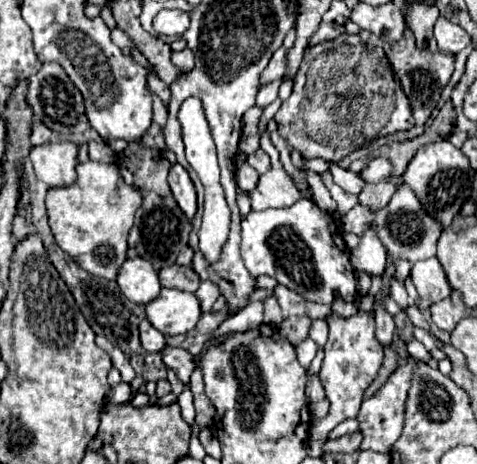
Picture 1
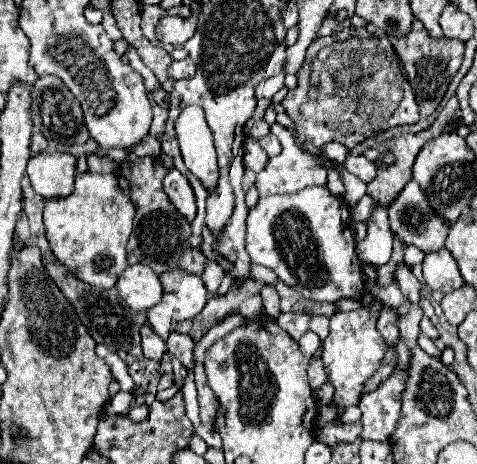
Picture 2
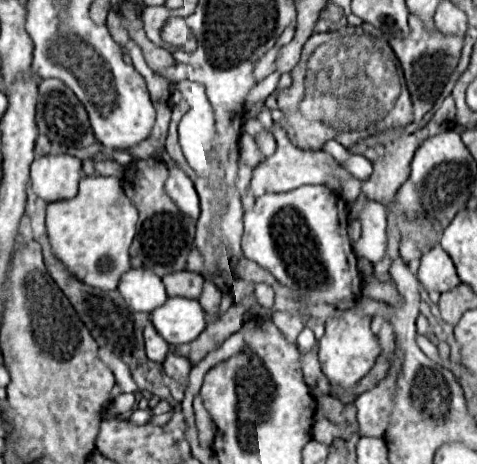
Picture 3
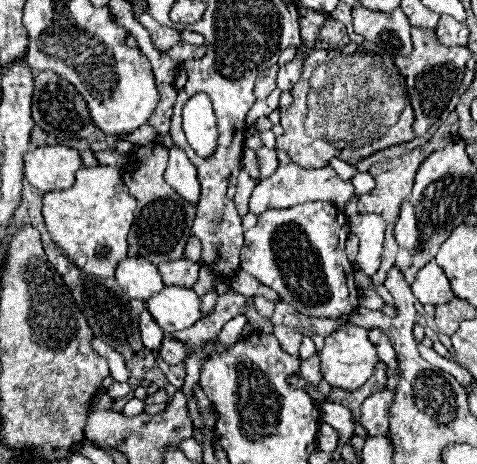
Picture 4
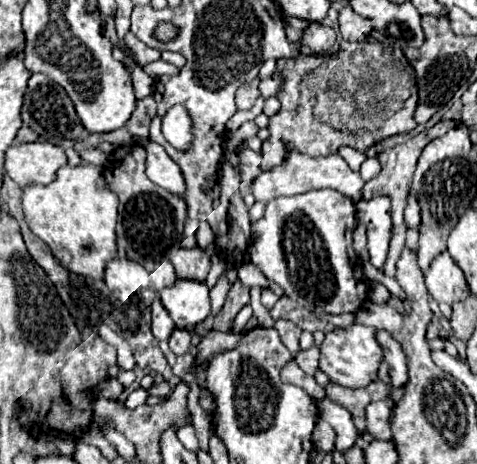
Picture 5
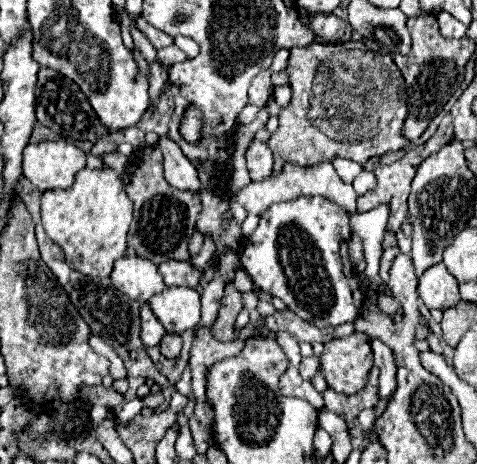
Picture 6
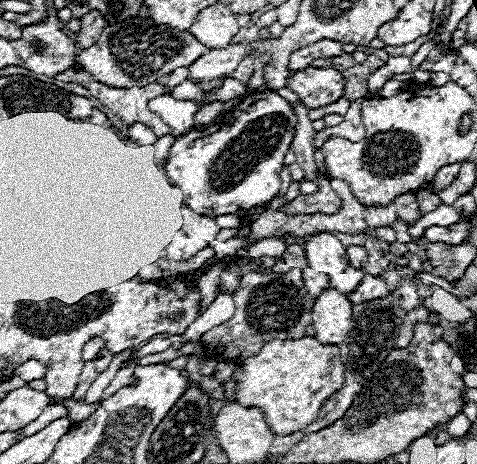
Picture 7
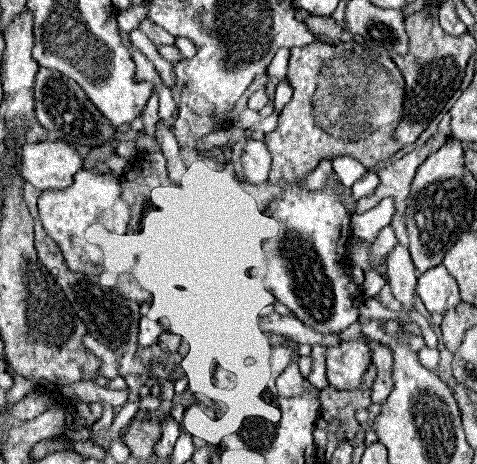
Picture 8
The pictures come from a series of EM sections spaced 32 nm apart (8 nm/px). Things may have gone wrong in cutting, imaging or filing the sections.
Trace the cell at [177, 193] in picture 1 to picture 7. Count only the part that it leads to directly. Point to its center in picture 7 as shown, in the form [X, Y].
[222, 310]

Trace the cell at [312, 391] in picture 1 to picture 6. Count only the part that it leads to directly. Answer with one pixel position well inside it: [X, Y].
[309, 365]

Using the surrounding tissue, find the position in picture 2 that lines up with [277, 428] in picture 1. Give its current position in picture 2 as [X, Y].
[282, 416]

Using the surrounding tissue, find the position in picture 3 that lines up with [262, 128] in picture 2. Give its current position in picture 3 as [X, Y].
[258, 126]

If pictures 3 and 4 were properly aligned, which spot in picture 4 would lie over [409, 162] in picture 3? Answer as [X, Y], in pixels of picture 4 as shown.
[412, 175]

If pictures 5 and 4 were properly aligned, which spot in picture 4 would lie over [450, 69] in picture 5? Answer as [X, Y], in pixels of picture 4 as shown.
[441, 78]

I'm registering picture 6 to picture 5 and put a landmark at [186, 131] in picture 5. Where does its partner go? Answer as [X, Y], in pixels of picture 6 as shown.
[201, 129]

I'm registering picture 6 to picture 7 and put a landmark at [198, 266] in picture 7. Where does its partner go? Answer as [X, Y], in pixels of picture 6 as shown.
[231, 164]

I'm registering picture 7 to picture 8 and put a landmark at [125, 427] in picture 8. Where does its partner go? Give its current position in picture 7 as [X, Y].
[447, 280]

